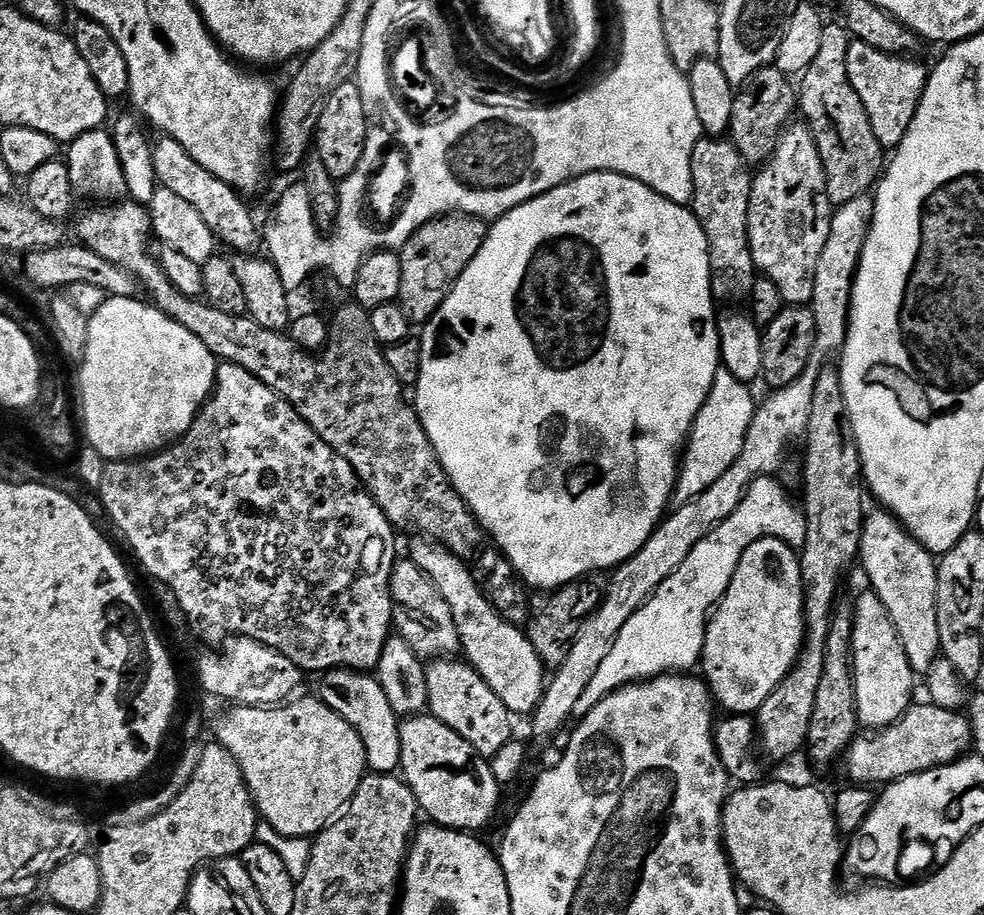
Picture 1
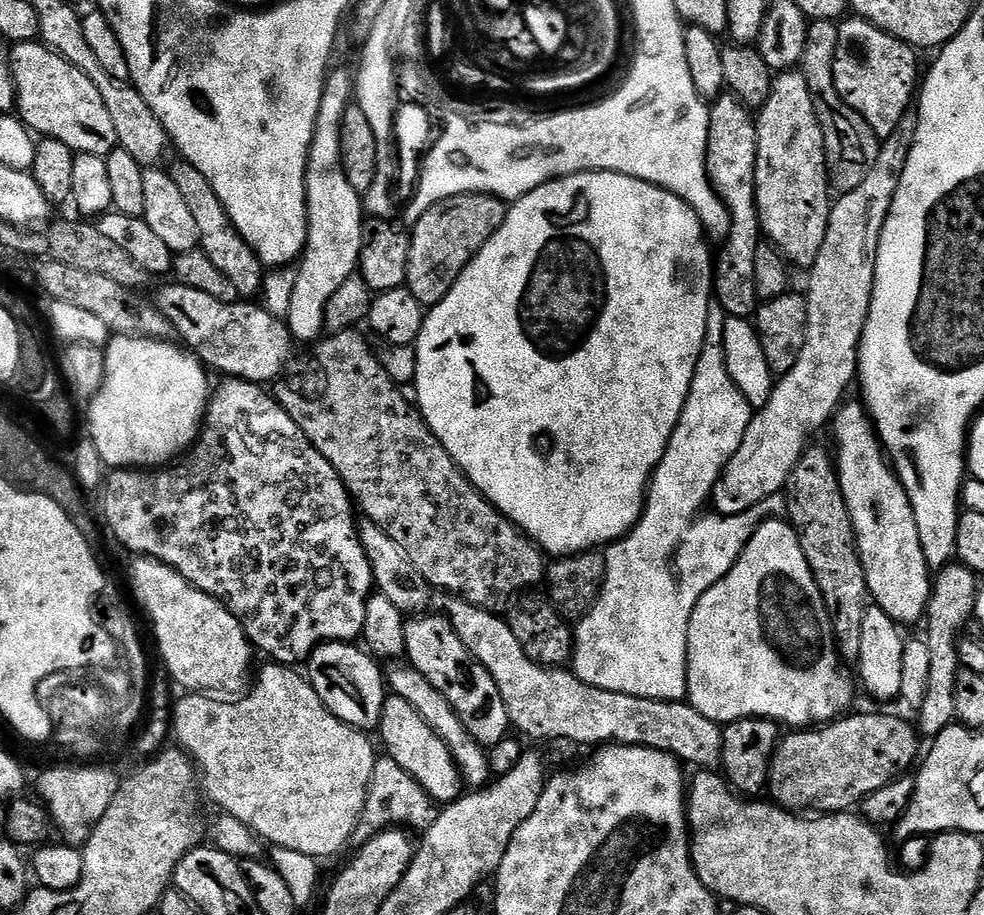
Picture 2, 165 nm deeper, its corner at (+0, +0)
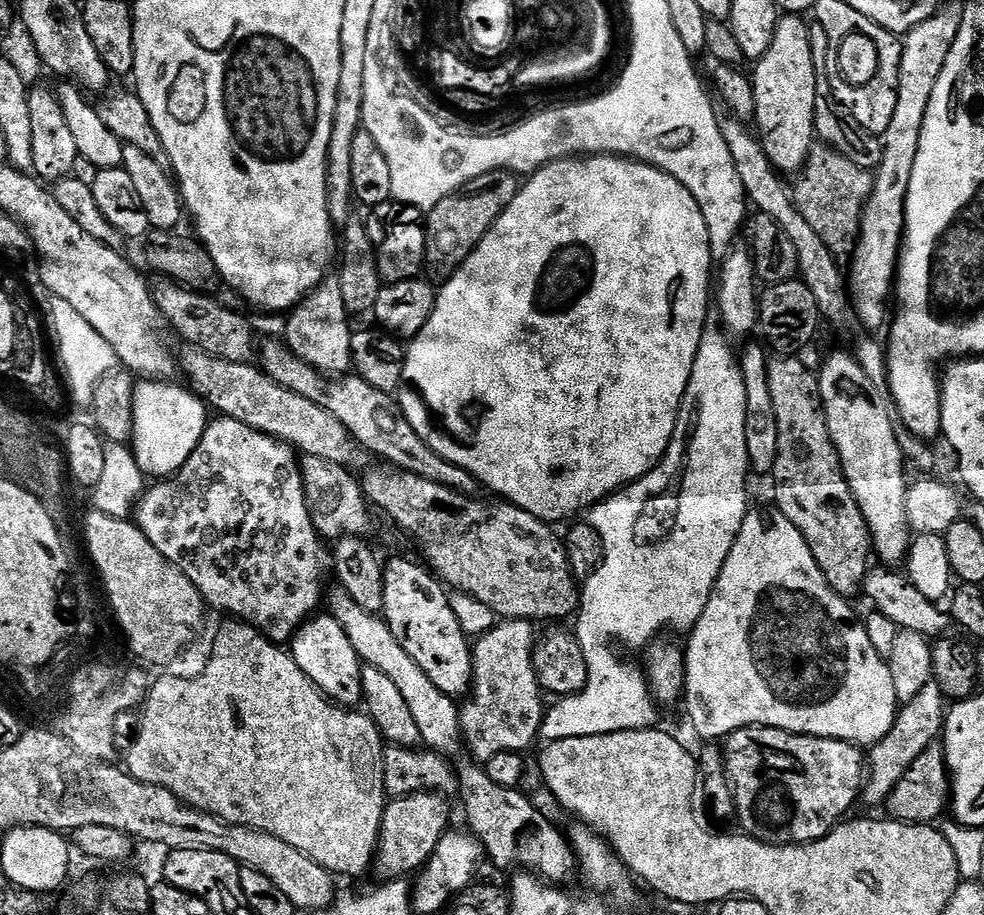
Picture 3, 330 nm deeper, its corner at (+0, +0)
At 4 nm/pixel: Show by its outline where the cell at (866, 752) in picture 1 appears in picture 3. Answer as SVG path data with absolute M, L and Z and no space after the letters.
M753 726L733 732L727 737L723 750L732 797L736 800L736 820L747 835L764 844L810 844L821 840L849 815L852 803L861 799L862 752L857 745L844 740L799 736L781 728Z

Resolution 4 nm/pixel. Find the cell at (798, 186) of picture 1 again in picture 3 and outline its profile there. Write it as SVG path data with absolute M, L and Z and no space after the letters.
M781 15L778 26L774 30L774 42L770 42L770 50L755 61L751 69L750 79L754 86L754 128L760 137L760 144L766 150L766 158L781 174L799 174L804 169L814 145L816 134L816 75L814 74L814 54L810 54L810 24L803 15Z

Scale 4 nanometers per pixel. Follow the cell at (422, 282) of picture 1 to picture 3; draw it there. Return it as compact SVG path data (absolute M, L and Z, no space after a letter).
M494 170L466 182L454 190L438 206L427 209L426 227L426 268L433 272L440 282L453 276L464 265L466 258L482 242L482 238L494 226L494 222L514 202L522 187L522 180L517 173Z

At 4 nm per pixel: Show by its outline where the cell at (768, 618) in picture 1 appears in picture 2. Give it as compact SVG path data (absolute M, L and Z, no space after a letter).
M787 519L764 521L756 526L730 574L710 586L694 606L688 627L687 703L721 726L753 718L789 724L792 730L823 726L851 709L852 680L843 670L830 614L802 554L798 534Z

